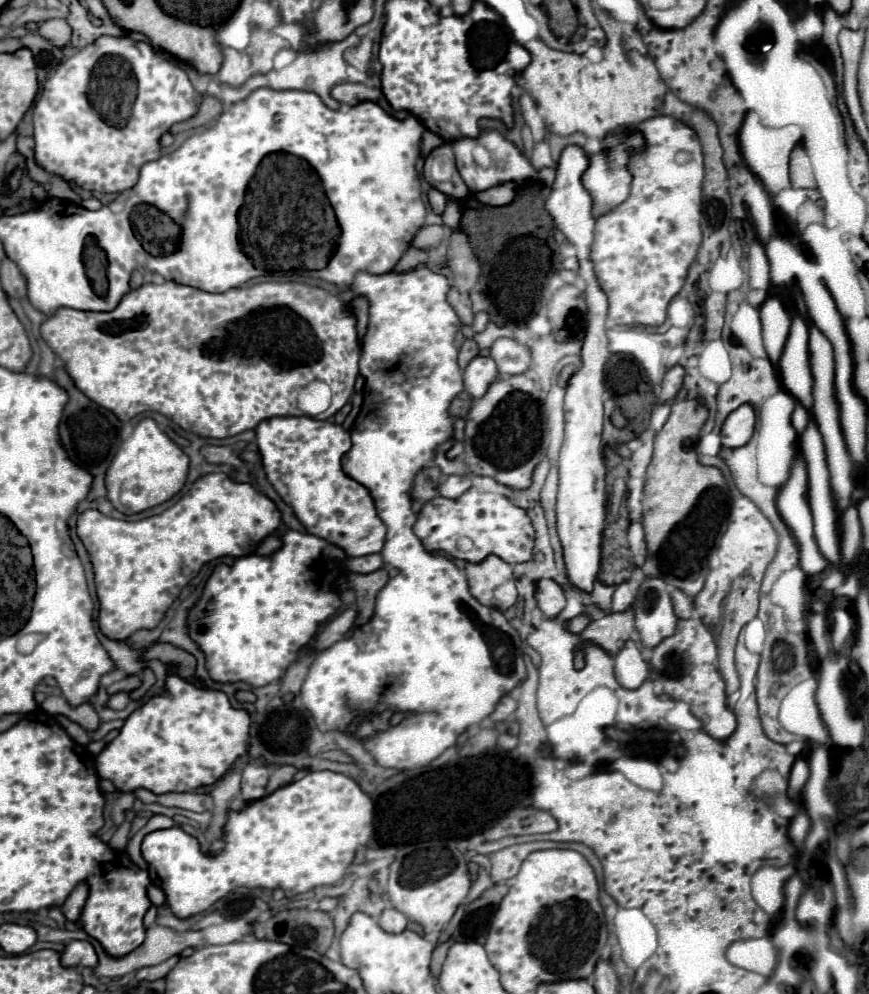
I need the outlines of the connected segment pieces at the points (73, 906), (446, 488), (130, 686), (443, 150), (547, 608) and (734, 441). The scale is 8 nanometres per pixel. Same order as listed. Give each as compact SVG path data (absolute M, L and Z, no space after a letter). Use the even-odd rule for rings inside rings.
M85 882L77 884L75 890L69 894L69 898L63 902L63 912L65 912L67 920L71 920L71 922L77 922L79 920L87 896L89 896L89 886Z
M447 476L439 484L439 494L445 496L445 498L457 498L469 488L471 488L471 478L469 476Z
M127 676L119 682L113 682L109 688L107 688L107 694L117 694L117 692L131 692L131 690L137 690L141 686L141 678L139 676Z
M449 144L435 148L425 158L425 168L427 170L423 170L423 176L431 180L431 184L455 184L455 180L461 180L461 174L457 172L455 156Z
M539 580L537 582L537 590L535 590L535 598L539 602L541 612L547 618L557 618L559 612L565 608L565 594L563 588L555 582L555 580Z
M741 404L737 412L731 412L723 424L721 440L725 448L745 446L755 430L755 412L749 404Z

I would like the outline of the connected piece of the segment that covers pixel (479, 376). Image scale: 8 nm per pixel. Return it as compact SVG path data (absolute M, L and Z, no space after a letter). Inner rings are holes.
M477 356L463 372L463 386L473 398L481 398L487 388L497 380L497 366L491 358Z

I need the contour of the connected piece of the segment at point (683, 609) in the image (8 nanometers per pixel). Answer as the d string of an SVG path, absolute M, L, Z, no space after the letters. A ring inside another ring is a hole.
M673 590L671 600L673 600L673 610L677 618L693 618L693 598L691 596L685 596L683 592Z

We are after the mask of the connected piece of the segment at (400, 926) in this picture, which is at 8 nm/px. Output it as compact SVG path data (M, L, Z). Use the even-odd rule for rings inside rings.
M387 908L381 918L379 918L379 926L385 930L385 932L391 932L391 934L399 934L407 928L407 918L397 912L395 908Z

